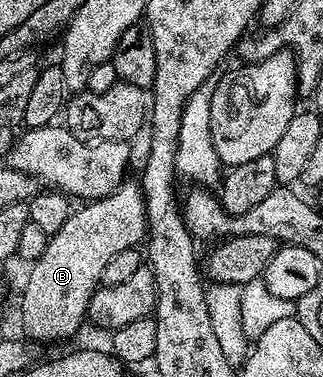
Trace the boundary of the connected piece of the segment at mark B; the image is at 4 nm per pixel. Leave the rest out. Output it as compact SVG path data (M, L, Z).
M132 179L124 180L122 185L117 187L117 191L113 191L109 195L105 195L96 201L88 201L80 204L70 215L69 220L66 221L61 227L61 231L50 234L47 238L47 246L45 251L41 254L41 259L37 259L30 266L31 269L27 273L27 282L23 285L23 298L19 301L19 317L23 320L23 329L28 333L26 336L32 342L40 343L39 341L63 341L66 337L71 337L78 331L82 325L87 321L87 308L89 307L89 299L93 299L95 290L99 288L101 279L101 271L105 271L105 263L113 260L119 252L126 249L134 249L146 238L147 235L147 212L145 211L145 203L143 202L143 187L138 180L131 181Z

